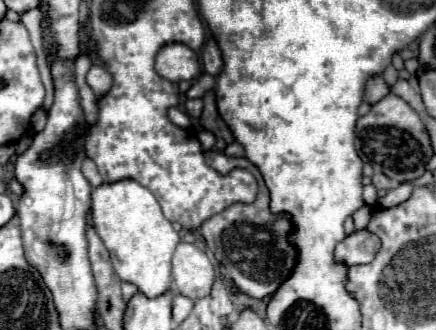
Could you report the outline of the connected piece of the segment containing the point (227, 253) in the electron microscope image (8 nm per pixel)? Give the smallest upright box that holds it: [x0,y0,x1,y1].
[200,151,298,299]

